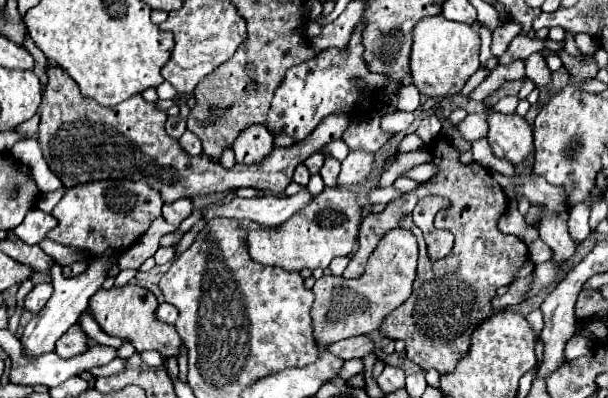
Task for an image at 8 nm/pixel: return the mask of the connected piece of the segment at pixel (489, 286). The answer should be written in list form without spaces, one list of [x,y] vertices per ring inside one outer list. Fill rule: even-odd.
[[[439,134],[433,142],[429,142],[427,150],[431,154],[431,164],[437,166],[437,174],[403,196],[391,200],[383,212],[363,218],[357,238],[359,248],[345,268],[343,278],[359,278],[363,274],[371,250],[387,230],[409,228],[419,242],[419,266],[413,294],[381,322],[379,332],[387,338],[401,338],[407,344],[407,358],[421,368],[437,368],[441,374],[445,374],[451,372],[457,360],[467,352],[471,332],[493,314],[489,300],[495,296],[495,290],[513,282],[517,268],[527,260],[529,252],[525,242],[521,242],[517,236],[503,234],[497,228],[499,218],[507,212],[509,200],[495,182],[489,168],[477,162],[461,164],[461,152],[445,134]],[[429,194],[445,196],[451,202],[451,208],[447,210],[447,228],[455,236],[455,246],[445,258],[437,262],[429,258],[427,248],[423,246],[423,234],[411,220],[411,210],[415,204]]]

